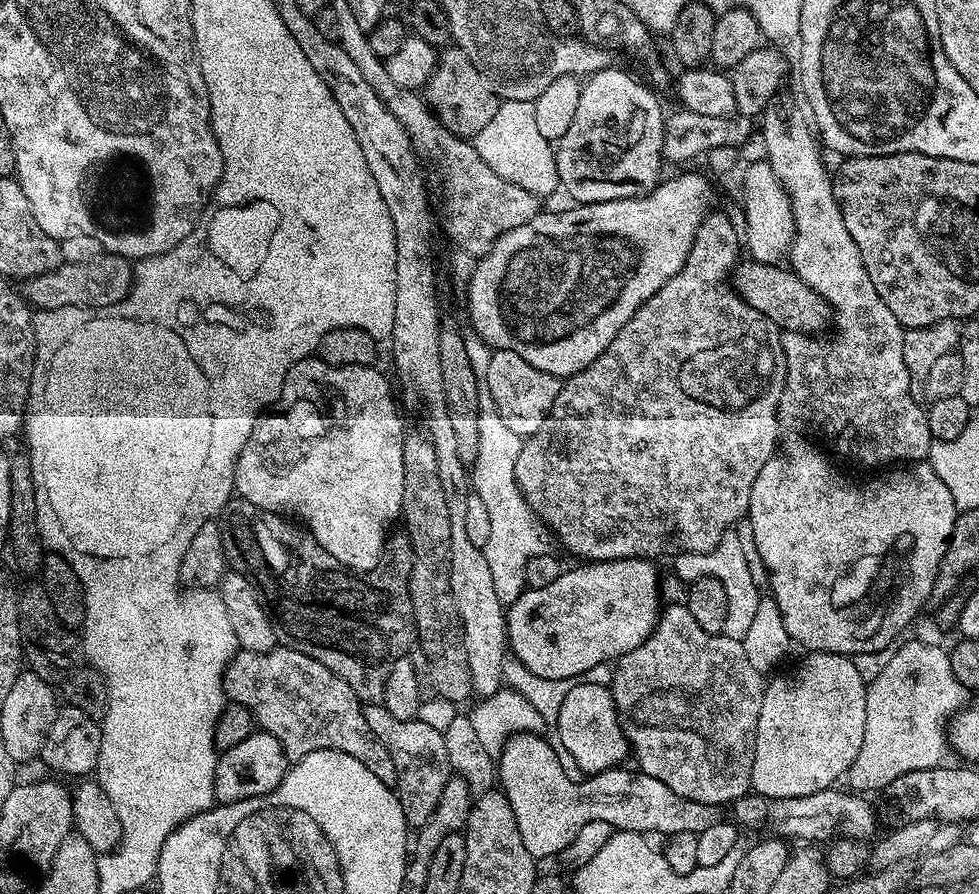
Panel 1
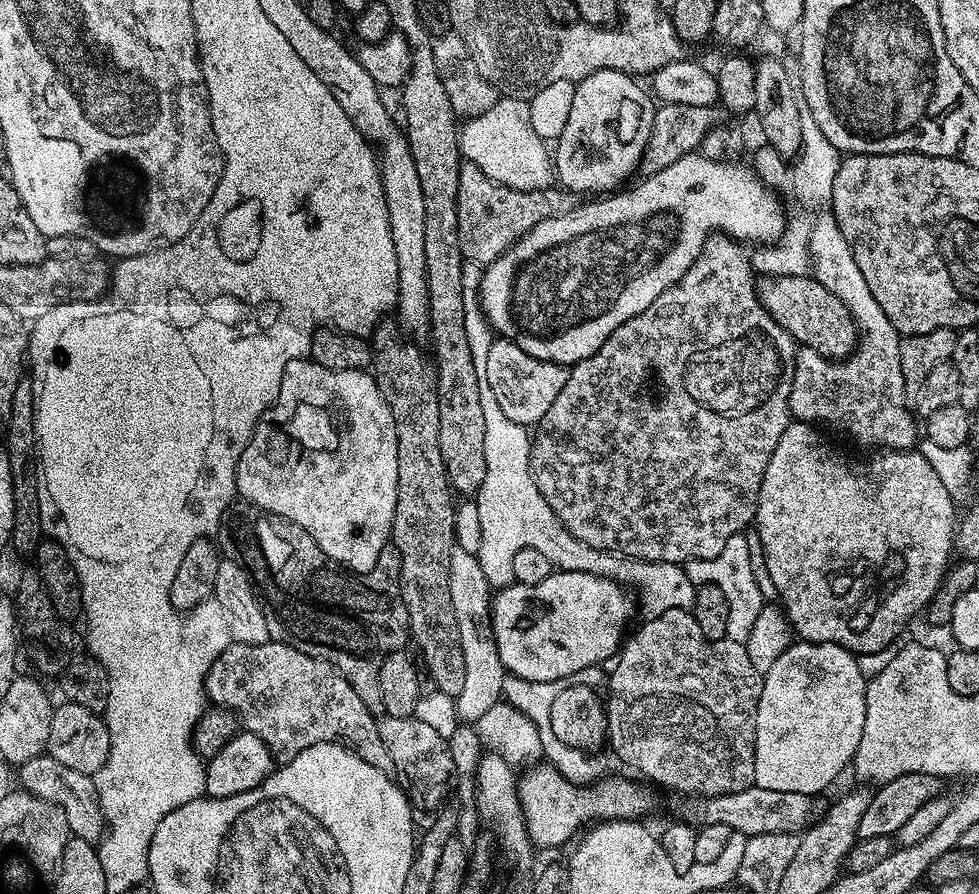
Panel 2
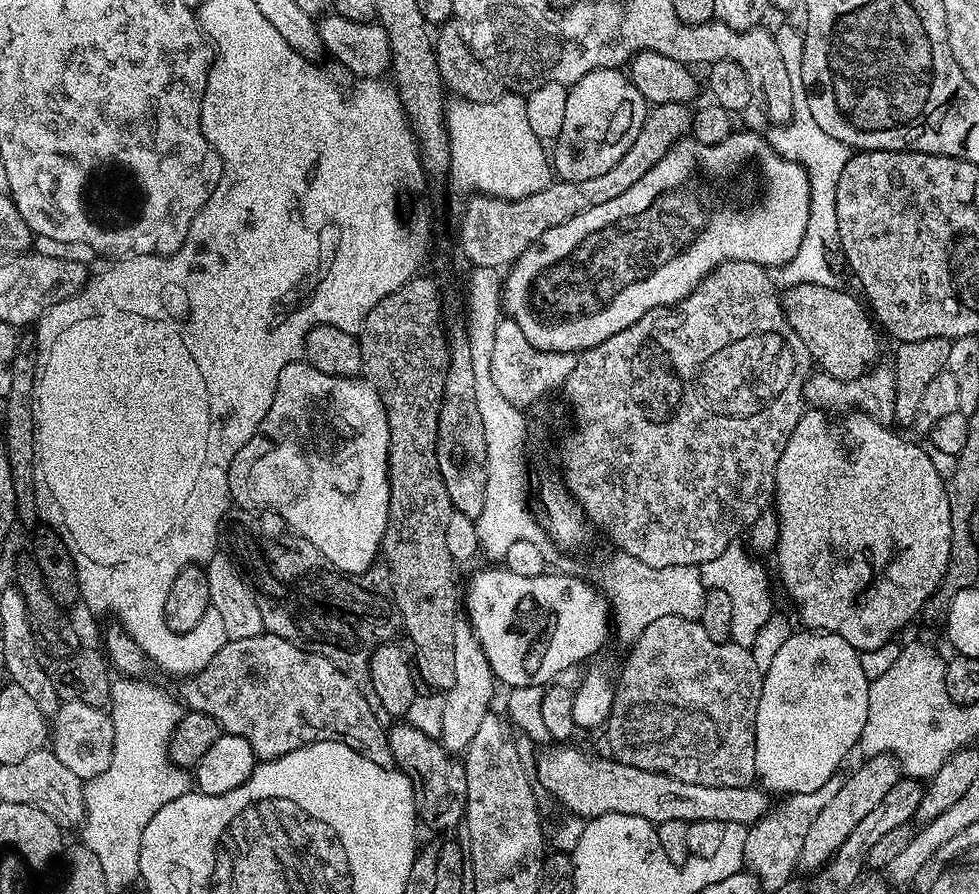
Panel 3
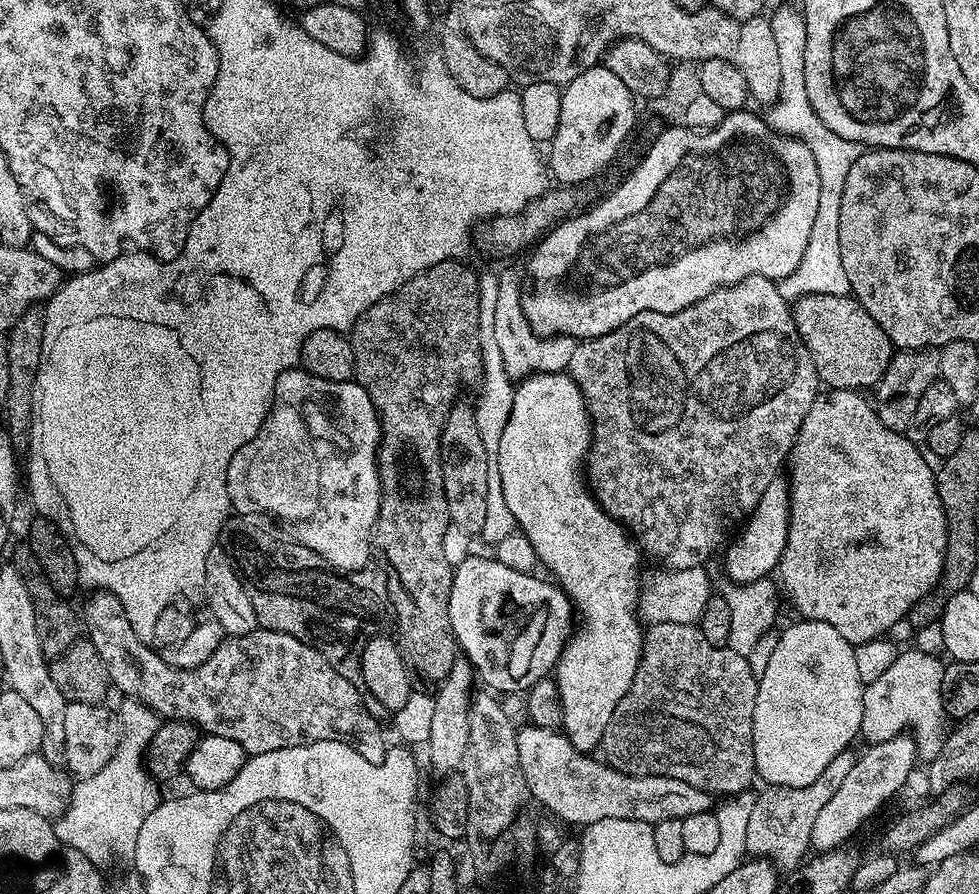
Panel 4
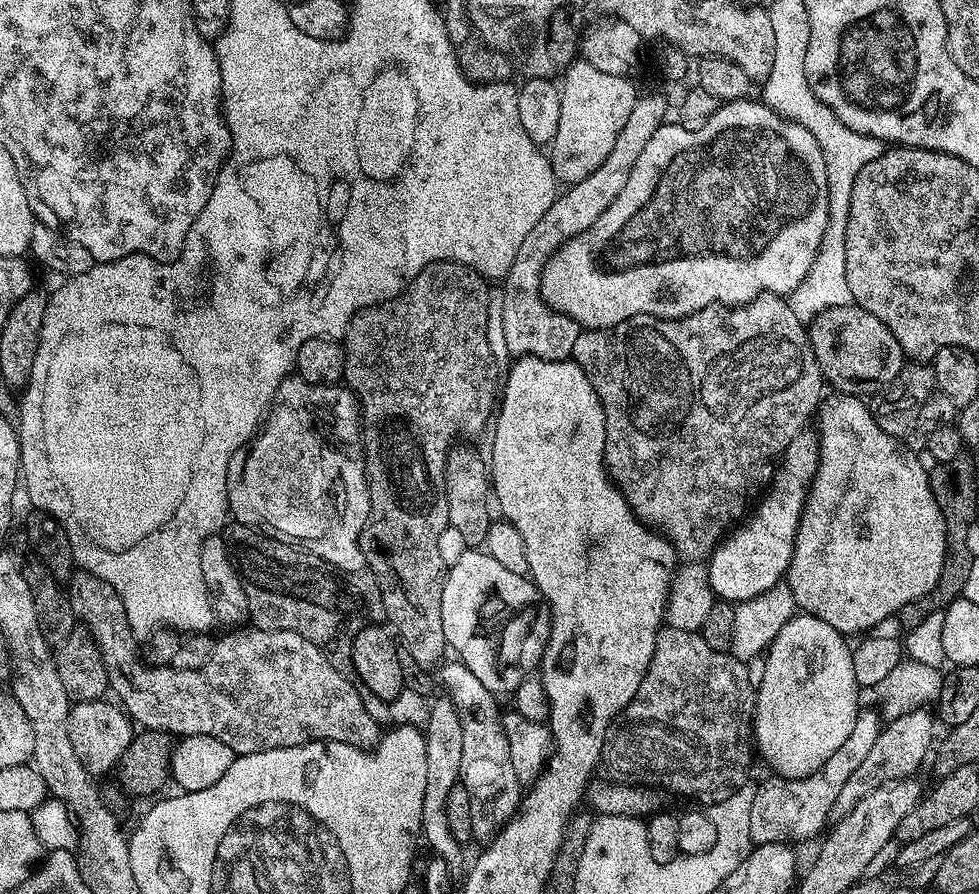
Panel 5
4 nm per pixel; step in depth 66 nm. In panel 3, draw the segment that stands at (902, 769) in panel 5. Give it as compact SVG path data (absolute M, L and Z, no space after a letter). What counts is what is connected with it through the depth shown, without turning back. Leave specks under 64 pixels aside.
M882 754L867 757L863 762L858 770L841 781L838 792L831 796L821 813L810 824L809 833L802 842L802 851L799 854L799 867L803 871L806 869L806 872L813 872L822 867L837 852L839 846L842 846L850 832L878 806L883 795L900 779L899 765L894 757Z

